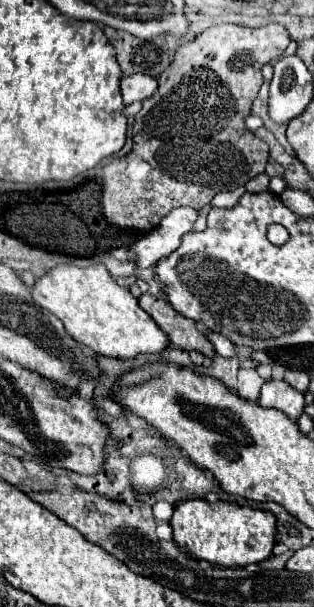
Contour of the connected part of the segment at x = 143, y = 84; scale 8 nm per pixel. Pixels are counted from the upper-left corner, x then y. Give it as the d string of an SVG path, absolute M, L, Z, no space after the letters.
M136 74L136 76L122 78L120 88L122 88L124 104L134 104L134 102L146 100L148 96L154 96L158 82L148 74Z

